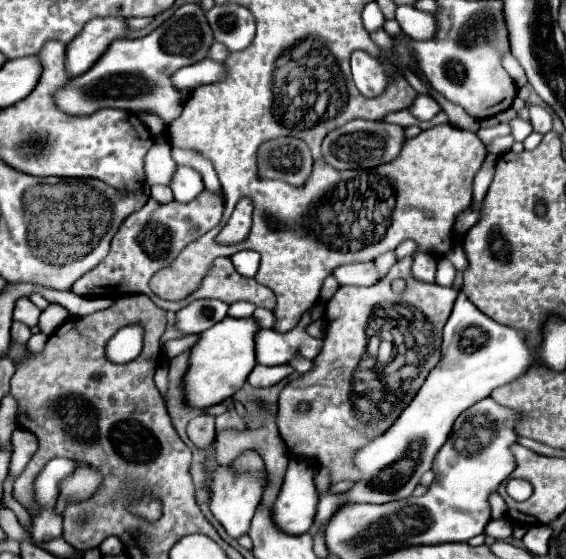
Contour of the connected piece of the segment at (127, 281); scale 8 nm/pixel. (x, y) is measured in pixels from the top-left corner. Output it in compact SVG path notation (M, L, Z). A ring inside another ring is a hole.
M207 190L201 192L201 196L197 196L189 204L179 204L175 200L169 204L157 204L155 200L149 198L149 202L141 210L133 212L121 224L121 228L115 232L111 240L109 256L105 256L105 260L101 260L97 268L81 276L73 284L73 292L79 296L107 296L107 298L145 294L161 310L173 310L173 312L181 310L185 306L185 298L177 302L163 300L149 290L149 280L157 270L169 266L189 242L193 242L197 236L203 236L205 232L215 228L221 216L223 216L223 198Z

